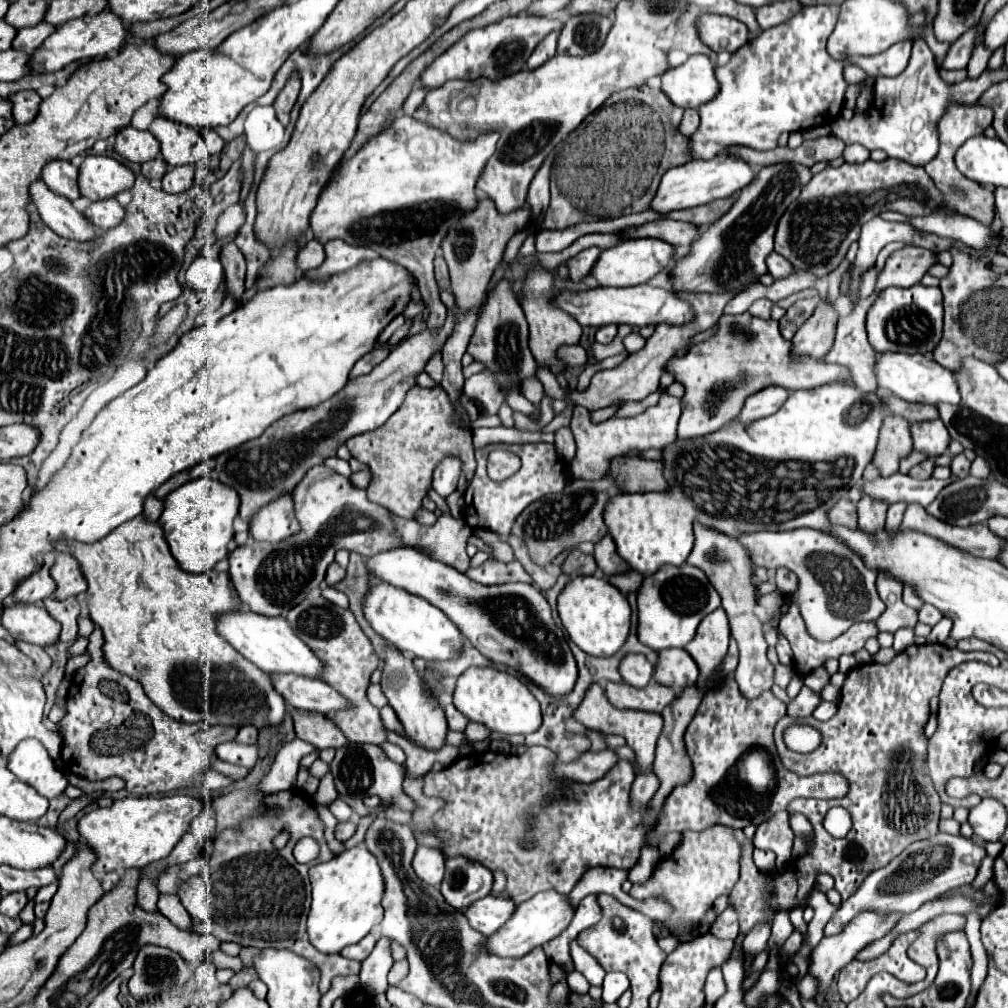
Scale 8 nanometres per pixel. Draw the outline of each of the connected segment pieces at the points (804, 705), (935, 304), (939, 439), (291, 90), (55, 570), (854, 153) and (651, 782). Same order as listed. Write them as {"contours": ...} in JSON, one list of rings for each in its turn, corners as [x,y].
{"contours":[[[[802,686],[800,694],[788,704],[788,714],[794,718],[802,718],[802,716],[810,716],[814,712],[814,708],[818,706],[820,696],[816,696],[810,688]]],[[[922,284],[910,288],[886,288],[868,310],[866,330],[870,346],[878,352],[932,354],[942,338],[942,292]]],[[[932,420],[932,422],[916,422],[910,424],[912,440],[914,440],[914,450],[926,454],[928,458],[936,458],[946,452],[950,444],[950,436],[942,420]]],[[[292,76],[286,82],[286,86],[282,88],[282,92],[278,94],[276,102],[274,102],[274,110],[276,110],[276,116],[278,116],[278,120],[280,120],[282,126],[288,126],[290,112],[292,112],[292,108],[296,104],[298,94],[300,94],[300,80],[296,76]]],[[[58,552],[56,562],[50,568],[50,576],[56,580],[56,598],[66,600],[70,596],[78,596],[88,588],[88,582],[78,566],[78,560],[70,552]]],[[[848,144],[844,148],[844,160],[848,164],[860,164],[860,162],[866,162],[870,158],[870,151],[868,151],[862,144]]],[[[654,772],[644,774],[644,776],[636,776],[636,780],[632,784],[632,794],[630,794],[632,806],[638,810],[644,808],[652,800],[656,790],[658,790],[658,778],[654,776]]]]}

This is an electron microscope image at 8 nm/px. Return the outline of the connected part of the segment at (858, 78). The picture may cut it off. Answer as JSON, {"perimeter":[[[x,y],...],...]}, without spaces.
{"perimeter":[[[848,64],[844,68],[844,78],[850,82],[850,84],[860,84],[864,80],[870,80],[872,76],[868,72],[864,72],[860,66],[854,66],[854,64]]]}

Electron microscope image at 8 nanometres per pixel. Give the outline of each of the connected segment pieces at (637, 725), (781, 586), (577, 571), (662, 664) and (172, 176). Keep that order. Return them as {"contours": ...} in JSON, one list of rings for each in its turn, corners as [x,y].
{"contours":[[[[592,684],[590,690],[586,692],[586,698],[584,702],[578,706],[578,710],[574,712],[574,718],[584,724],[588,730],[598,730],[598,732],[604,732],[604,734],[618,734],[618,736],[624,736],[626,738],[626,744],[636,752],[636,758],[638,758],[638,764],[642,768],[648,768],[652,766],[654,762],[654,750],[656,750],[656,742],[662,734],[662,726],[664,726],[664,720],[660,714],[654,714],[654,712],[640,712],[640,710],[620,710],[616,706],[610,704],[610,700],[606,698],[606,692],[602,686],[598,684]]],[[[778,568],[776,570],[776,584],[778,584],[778,590],[782,590],[784,594],[794,594],[794,590],[798,588],[798,578],[794,572],[790,572],[786,568]]],[[[578,548],[568,554],[568,558],[562,564],[562,574],[576,578],[576,576],[592,576],[596,574],[596,562],[594,556],[582,554]]],[[[670,648],[660,652],[660,662],[656,664],[654,678],[658,684],[684,690],[698,682],[698,666],[692,656],[682,648]]],[[[174,166],[168,168],[166,176],[162,178],[162,190],[176,194],[176,192],[184,192],[194,184],[194,174],[196,174],[196,166]]]]}

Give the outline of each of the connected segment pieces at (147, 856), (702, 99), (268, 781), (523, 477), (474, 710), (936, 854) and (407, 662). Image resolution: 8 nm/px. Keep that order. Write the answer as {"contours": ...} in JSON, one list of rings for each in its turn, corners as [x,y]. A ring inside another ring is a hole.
{"contours":[[[[174,794],[174,796],[146,796],[146,798],[122,798],[114,800],[110,808],[94,808],[78,822],[80,836],[98,854],[92,866],[96,874],[120,872],[126,868],[142,868],[156,860],[166,858],[182,836],[190,830],[192,820],[204,810],[204,800]]],[[[694,54],[682,66],[662,74],[662,90],[676,106],[698,108],[718,94],[714,68],[708,56]]],[[[294,738],[292,742],[284,744],[276,758],[274,764],[268,772],[268,776],[262,778],[260,782],[260,790],[272,790],[272,792],[280,792],[280,790],[290,790],[292,782],[296,782],[296,772],[300,766],[300,760],[310,754],[314,750],[314,746],[310,746],[308,742],[302,742],[298,738]]],[[[488,444],[482,450],[476,450],[476,476],[470,482],[472,488],[472,508],[478,516],[478,520],[474,520],[476,528],[486,528],[498,534],[510,534],[516,518],[522,514],[522,510],[532,504],[534,500],[550,494],[550,492],[560,492],[566,486],[568,474],[566,474],[566,464],[564,460],[556,454],[554,446],[548,444]],[[492,448],[508,448],[514,454],[520,456],[522,460],[522,468],[510,476],[504,482],[490,482],[490,478],[486,476],[486,456]]],[[[468,668],[458,676],[454,690],[454,706],[470,720],[484,724],[490,732],[502,736],[532,734],[540,728],[540,704],[530,694],[530,690],[512,674],[498,672],[494,668]]],[[[942,832],[934,834],[934,838],[926,838],[910,844],[888,866],[874,870],[858,888],[858,892],[850,896],[846,902],[842,902],[842,908],[826,924],[824,936],[838,934],[846,926],[846,922],[850,922],[860,910],[874,910],[878,914],[890,914],[890,912],[910,914],[918,910],[922,904],[942,896],[944,892],[958,888],[962,884],[970,884],[976,878],[984,854],[986,852],[982,844],[962,836],[952,836]]],[[[386,644],[386,660],[384,662],[386,662],[386,666],[384,666],[380,686],[382,686],[384,696],[388,698],[388,704],[398,714],[406,734],[426,750],[442,748],[446,732],[448,732],[444,710],[442,710],[442,706],[438,706],[438,700],[426,692],[426,684],[422,682],[422,676],[414,668],[414,662],[410,658],[406,658],[400,650],[394,650],[390,644]]]]}

